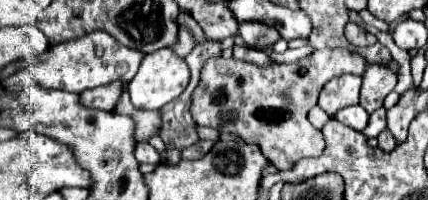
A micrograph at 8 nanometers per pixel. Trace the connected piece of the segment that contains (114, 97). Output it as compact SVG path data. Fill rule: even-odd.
M114 81L110 85L104 85L100 89L88 89L86 93L80 93L80 101L90 107L90 109L102 109L102 111L112 111L114 105L120 99L124 83Z

